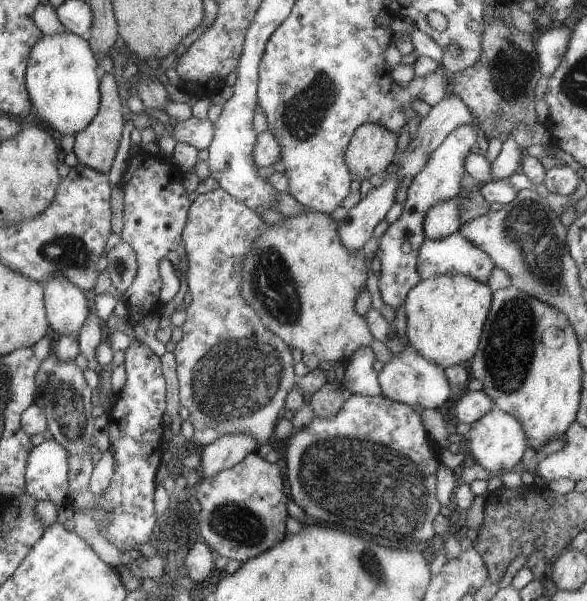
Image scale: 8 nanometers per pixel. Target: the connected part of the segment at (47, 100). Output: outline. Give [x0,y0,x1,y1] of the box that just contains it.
[25,31,100,135]

